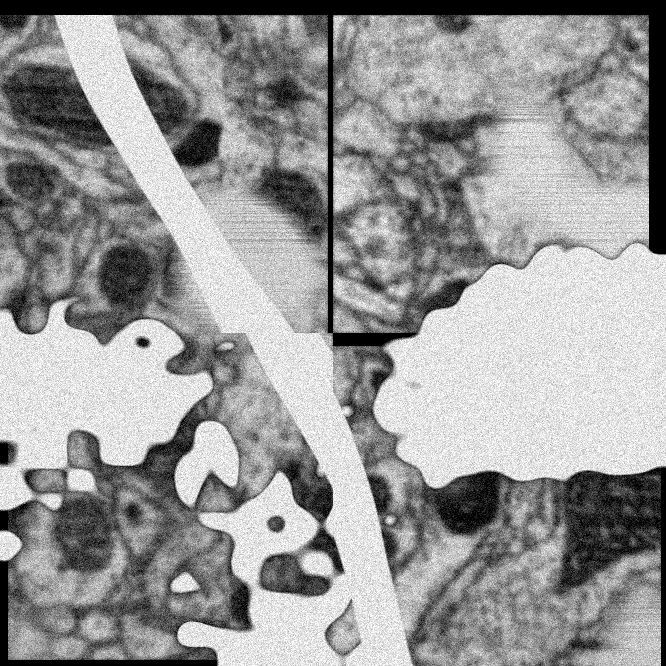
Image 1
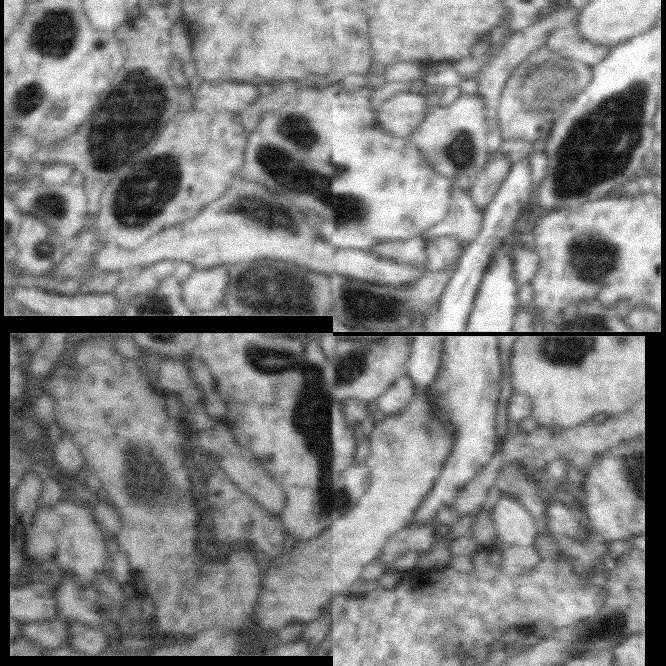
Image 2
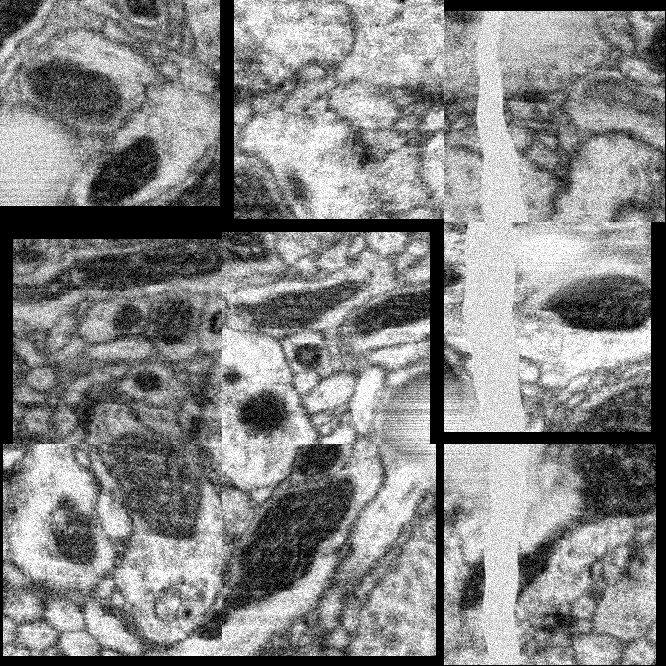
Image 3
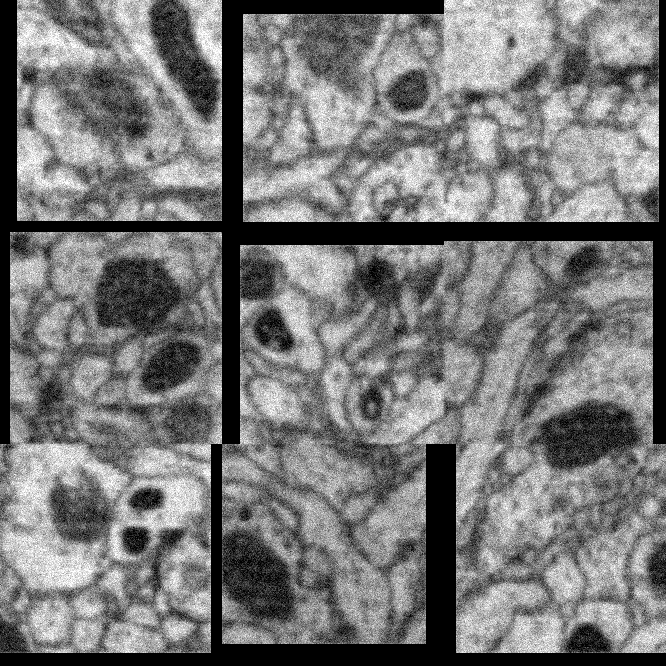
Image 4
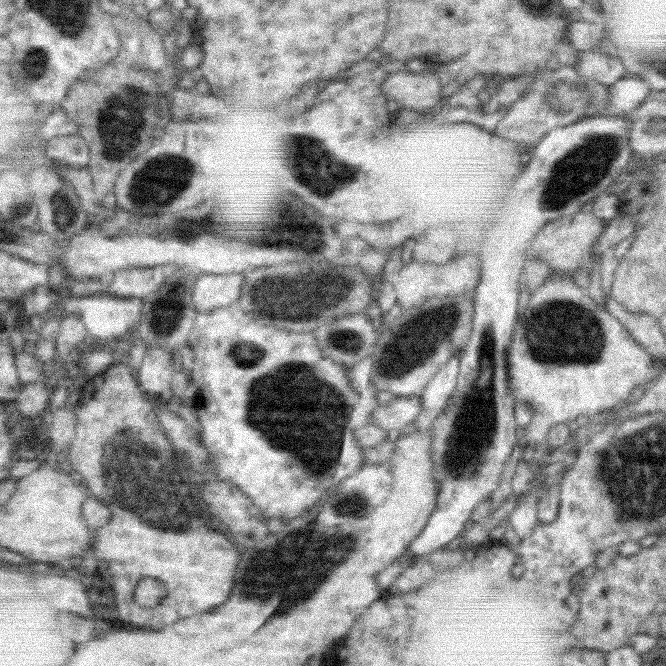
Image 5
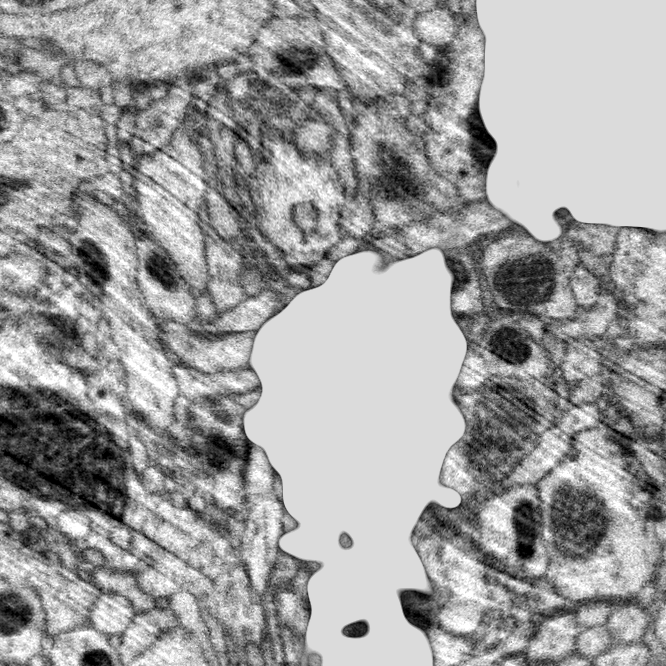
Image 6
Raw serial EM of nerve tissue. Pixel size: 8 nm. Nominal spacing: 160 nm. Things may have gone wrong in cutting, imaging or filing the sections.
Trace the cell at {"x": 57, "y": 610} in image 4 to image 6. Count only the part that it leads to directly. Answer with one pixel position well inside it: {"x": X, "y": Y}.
{"x": 627, "y": 624}

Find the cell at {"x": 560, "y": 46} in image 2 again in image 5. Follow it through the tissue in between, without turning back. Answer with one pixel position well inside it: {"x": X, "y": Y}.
{"x": 594, "y": 66}

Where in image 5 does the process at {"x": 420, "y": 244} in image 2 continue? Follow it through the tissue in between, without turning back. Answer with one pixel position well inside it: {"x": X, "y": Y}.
{"x": 384, "y": 237}

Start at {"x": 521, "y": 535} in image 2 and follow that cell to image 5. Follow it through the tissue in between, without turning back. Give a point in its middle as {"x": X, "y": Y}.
{"x": 523, "y": 519}

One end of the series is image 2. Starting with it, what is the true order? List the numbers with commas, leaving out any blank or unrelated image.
2, 5, 3, 1, 6, 4

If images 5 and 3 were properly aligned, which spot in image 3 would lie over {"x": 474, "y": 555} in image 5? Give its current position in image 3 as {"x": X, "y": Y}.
{"x": 454, "y": 531}

